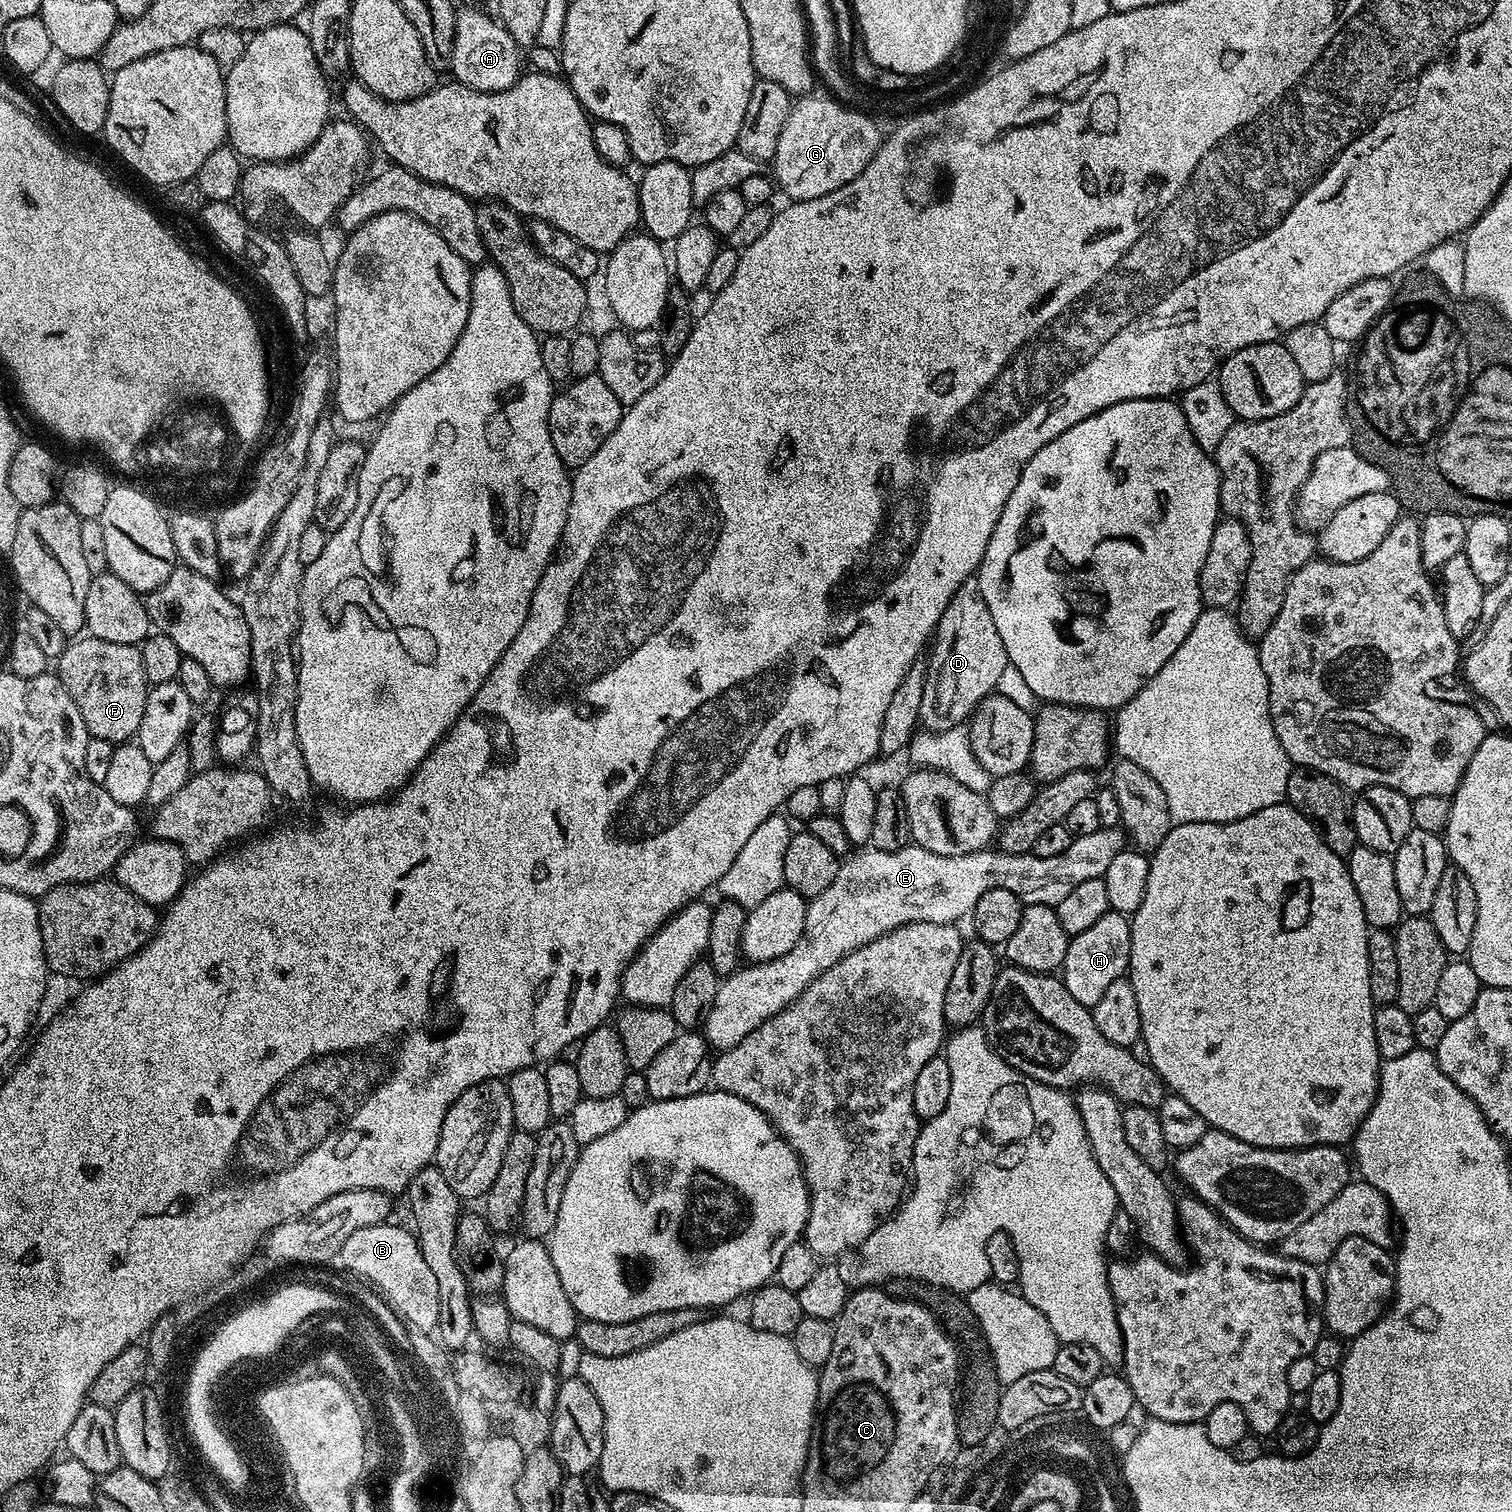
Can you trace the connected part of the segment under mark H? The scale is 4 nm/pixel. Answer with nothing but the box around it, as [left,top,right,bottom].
[1062,911,1132,1009]

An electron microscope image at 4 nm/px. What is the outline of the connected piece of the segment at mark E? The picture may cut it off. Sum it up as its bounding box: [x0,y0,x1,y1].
[702,827,1126,1050]

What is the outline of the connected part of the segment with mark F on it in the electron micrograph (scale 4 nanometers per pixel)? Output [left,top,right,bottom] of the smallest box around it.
[58,634,150,746]

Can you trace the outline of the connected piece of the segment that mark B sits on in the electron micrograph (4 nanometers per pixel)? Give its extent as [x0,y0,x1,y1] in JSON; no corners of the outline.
[341,1222,438,1329]

